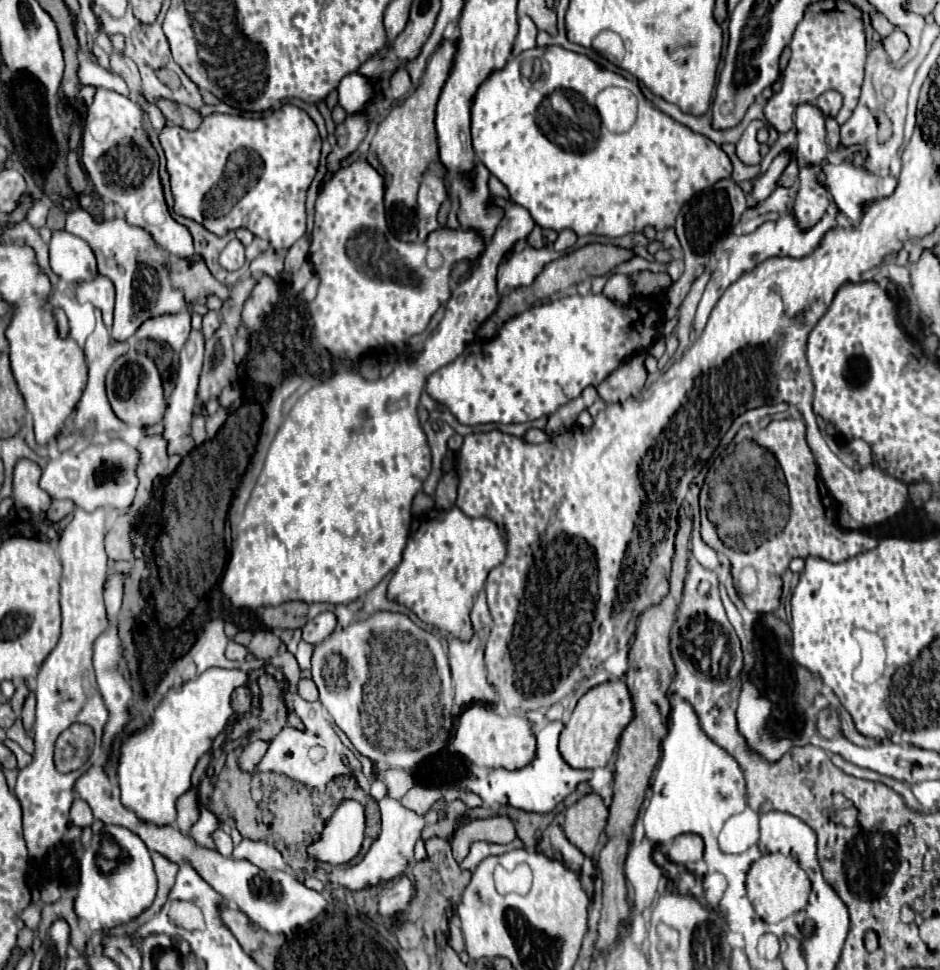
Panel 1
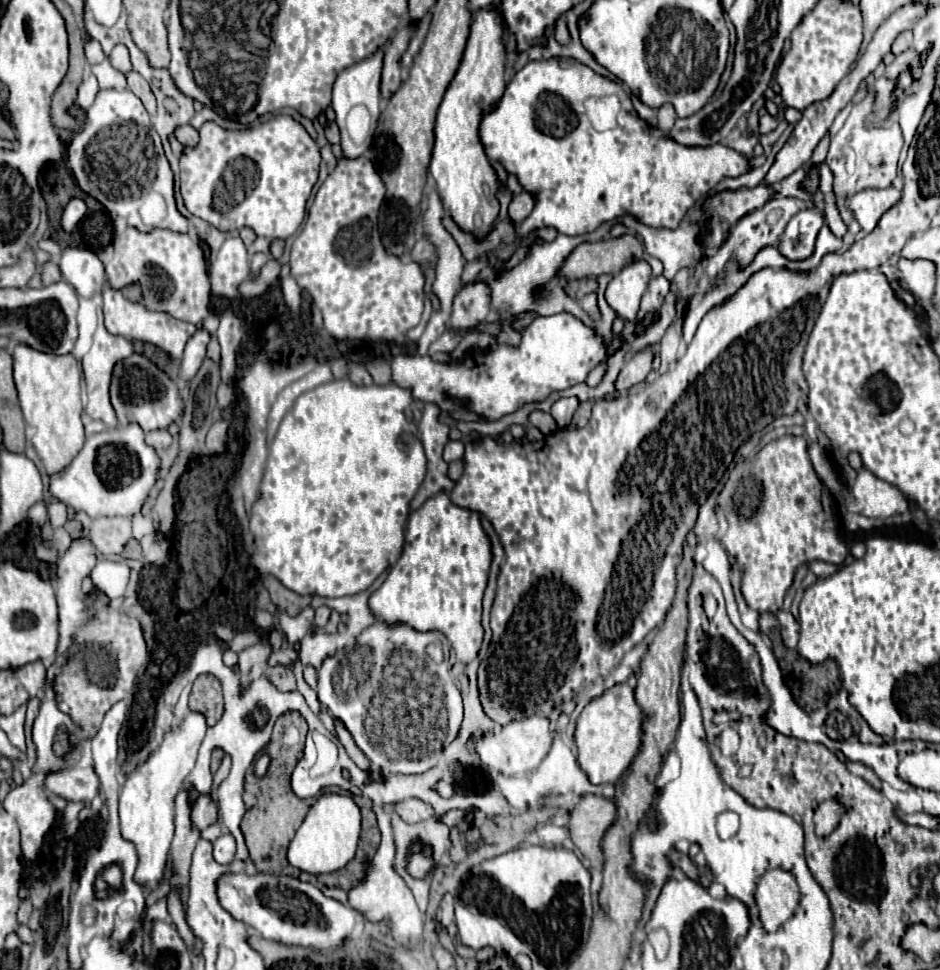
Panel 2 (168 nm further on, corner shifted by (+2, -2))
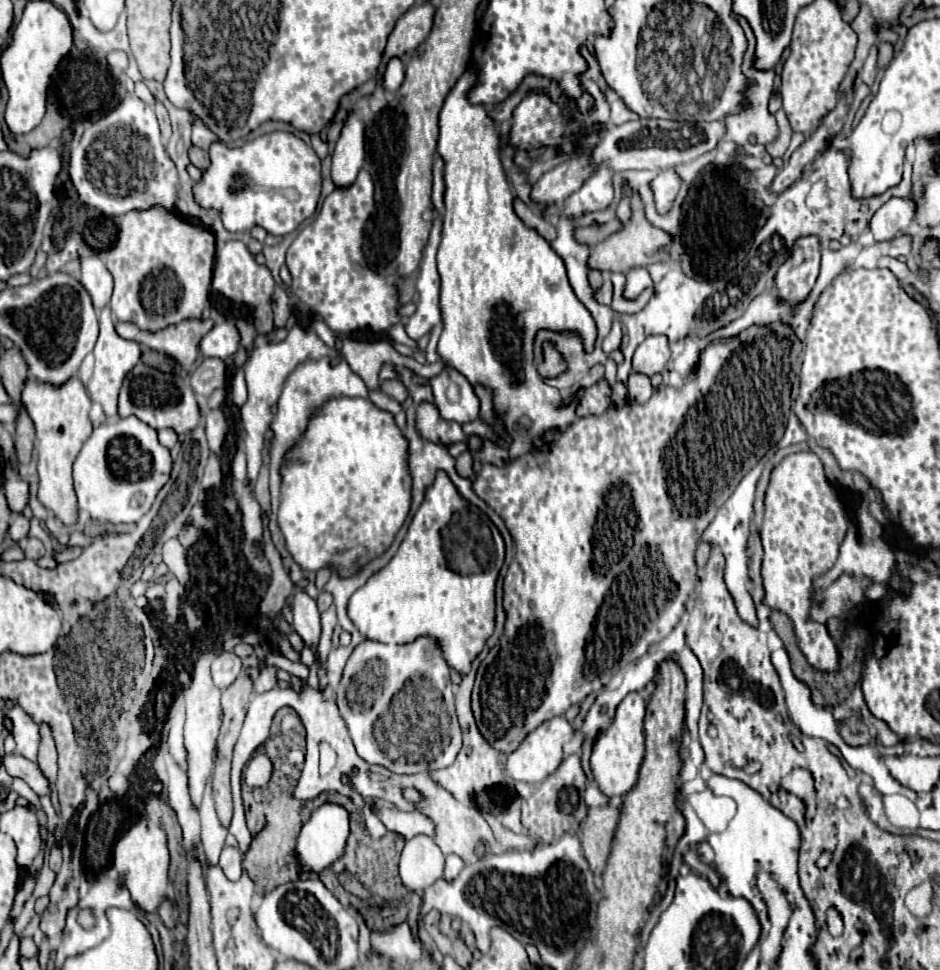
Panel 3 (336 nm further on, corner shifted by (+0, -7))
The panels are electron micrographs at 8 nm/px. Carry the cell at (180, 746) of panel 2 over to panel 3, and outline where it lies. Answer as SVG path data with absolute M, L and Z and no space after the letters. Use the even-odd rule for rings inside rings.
M148 820L132 824L114 847L113 866L118 870L118 884L130 892L132 902L144 912L156 912L166 896L168 862L166 832L158 824L148 824Z

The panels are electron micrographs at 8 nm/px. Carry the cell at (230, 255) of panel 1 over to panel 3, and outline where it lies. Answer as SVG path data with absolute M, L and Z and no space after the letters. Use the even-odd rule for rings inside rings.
M230 240L218 254L216 254L216 266L214 266L214 278L212 278L212 288L226 298L252 306L258 316L258 328L260 332L270 332L272 330L272 290L274 290L274 280L272 274L266 266L258 264L248 250L248 246L240 240Z

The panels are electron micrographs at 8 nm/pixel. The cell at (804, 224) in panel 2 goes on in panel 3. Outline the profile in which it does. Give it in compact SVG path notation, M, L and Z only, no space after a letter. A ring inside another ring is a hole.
M806 236L798 240L792 248L792 256L780 266L776 274L776 296L788 304L796 306L804 302L814 288L820 268L820 242L816 236Z

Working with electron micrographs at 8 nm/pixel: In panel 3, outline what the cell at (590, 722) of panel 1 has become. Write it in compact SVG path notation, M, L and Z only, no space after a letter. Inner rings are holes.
M638 692L628 694L620 702L610 728L602 732L594 744L590 764L592 764L594 780L600 792L606 796L624 796L638 782L638 770L644 758L644 712L646 712L644 698Z

